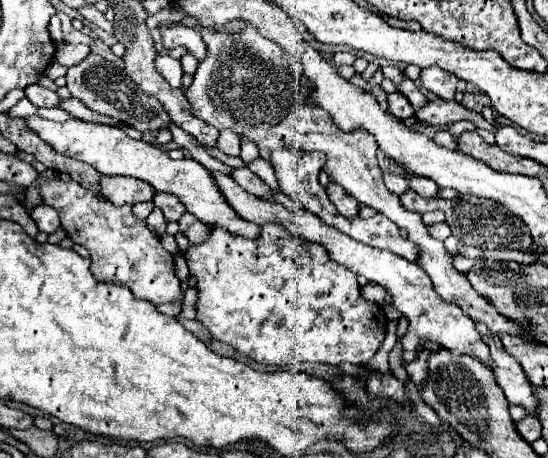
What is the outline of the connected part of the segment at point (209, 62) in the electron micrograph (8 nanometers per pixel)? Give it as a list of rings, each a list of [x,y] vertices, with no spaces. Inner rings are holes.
[[[186,17],[178,23],[162,23],[159,27],[181,24],[197,29],[207,45],[207,57],[199,61],[193,83],[185,89],[185,97],[189,99],[191,113],[209,123],[211,127],[223,131],[231,129],[239,135],[239,139],[253,141],[259,149],[275,151],[279,147],[287,147],[293,153],[311,153],[321,151],[327,161],[323,171],[329,179],[349,191],[363,205],[375,207],[385,213],[393,223],[401,229],[407,229],[409,239],[419,247],[417,265],[431,277],[435,291],[449,303],[459,305],[473,321],[485,323],[493,333],[509,333],[509,335],[525,335],[517,323],[509,323],[509,319],[501,319],[495,307],[487,303],[467,281],[465,273],[459,273],[453,267],[453,257],[445,249],[445,245],[433,239],[427,231],[427,225],[421,221],[419,213],[407,211],[399,197],[389,193],[381,179],[381,169],[377,165],[377,143],[373,135],[365,129],[357,131],[341,131],[333,119],[319,107],[311,107],[307,103],[307,95],[311,91],[311,83],[303,75],[303,65],[297,57],[289,55],[277,43],[263,37],[255,25],[245,23],[245,27],[237,33],[217,31],[201,27],[194,18]]]

